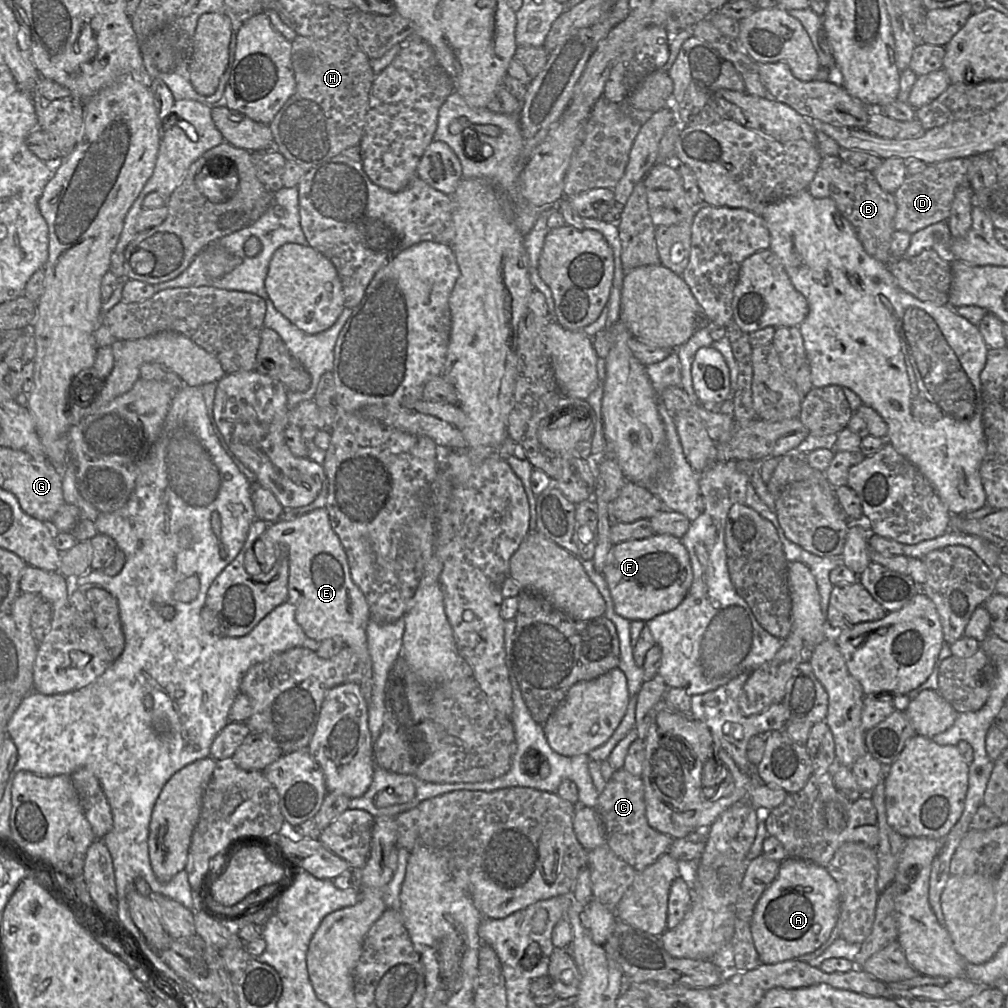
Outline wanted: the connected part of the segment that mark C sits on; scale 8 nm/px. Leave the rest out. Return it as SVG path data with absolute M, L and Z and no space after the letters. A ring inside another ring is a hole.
M625 769L614 771L607 781L602 793L598 796L596 809L605 830L606 845L621 860L635 871L641 871L667 854L673 839L653 829L646 819L644 787L640 777L634 776Z

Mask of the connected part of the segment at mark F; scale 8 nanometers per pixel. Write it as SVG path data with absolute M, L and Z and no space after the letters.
M654 534L613 545L605 563L604 577L614 611L629 621L644 621L675 609L686 597L693 581L687 549L672 535Z

